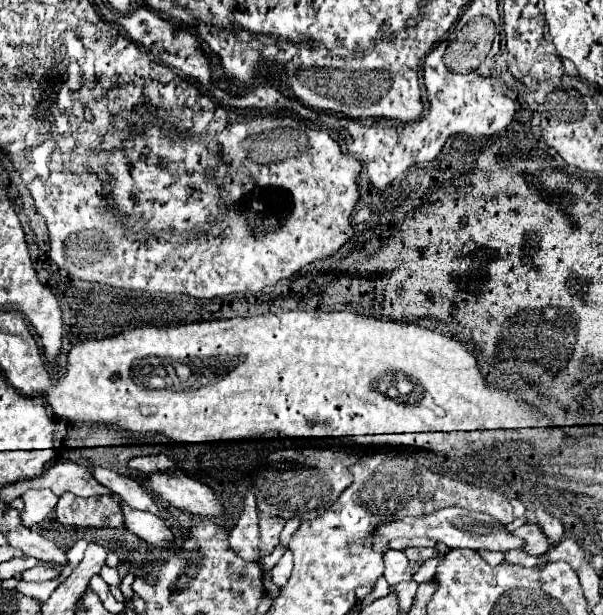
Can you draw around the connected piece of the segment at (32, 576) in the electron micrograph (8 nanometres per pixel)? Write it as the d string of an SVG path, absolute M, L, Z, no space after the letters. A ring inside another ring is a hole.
M37 564L31 570L21 572L21 578L25 582L47 582L47 580L55 580L59 576L59 570L55 566L45 566L45 564Z

